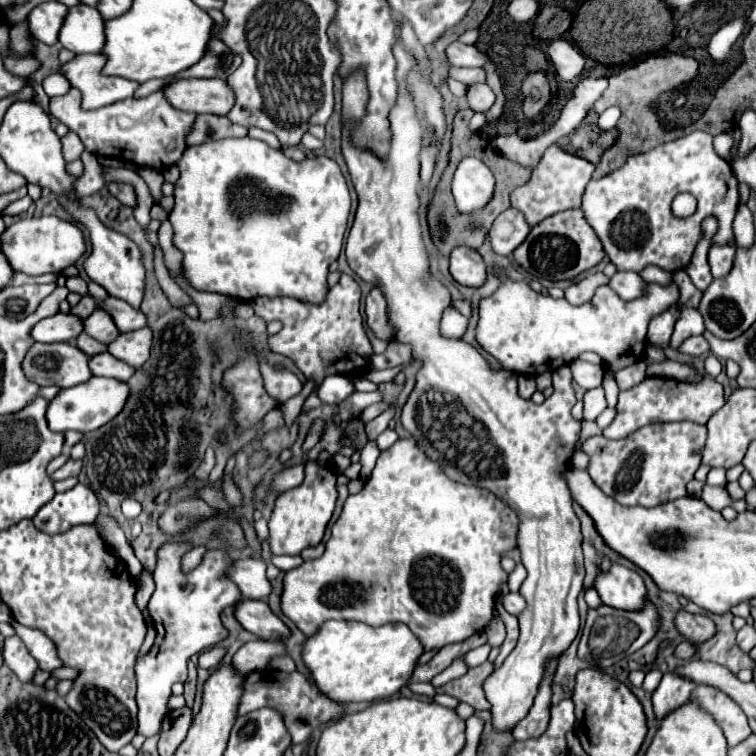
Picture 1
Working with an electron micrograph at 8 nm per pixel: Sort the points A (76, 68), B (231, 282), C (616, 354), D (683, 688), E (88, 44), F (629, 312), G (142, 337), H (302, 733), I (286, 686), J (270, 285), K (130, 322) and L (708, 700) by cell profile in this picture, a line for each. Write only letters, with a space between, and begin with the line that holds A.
A
B J
C F
D
E
G
H I
K
L

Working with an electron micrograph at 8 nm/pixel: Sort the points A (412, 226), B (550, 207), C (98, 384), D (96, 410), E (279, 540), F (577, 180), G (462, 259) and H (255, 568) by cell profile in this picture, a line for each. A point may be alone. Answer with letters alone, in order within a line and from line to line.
A
B F
C D
E
G
H

